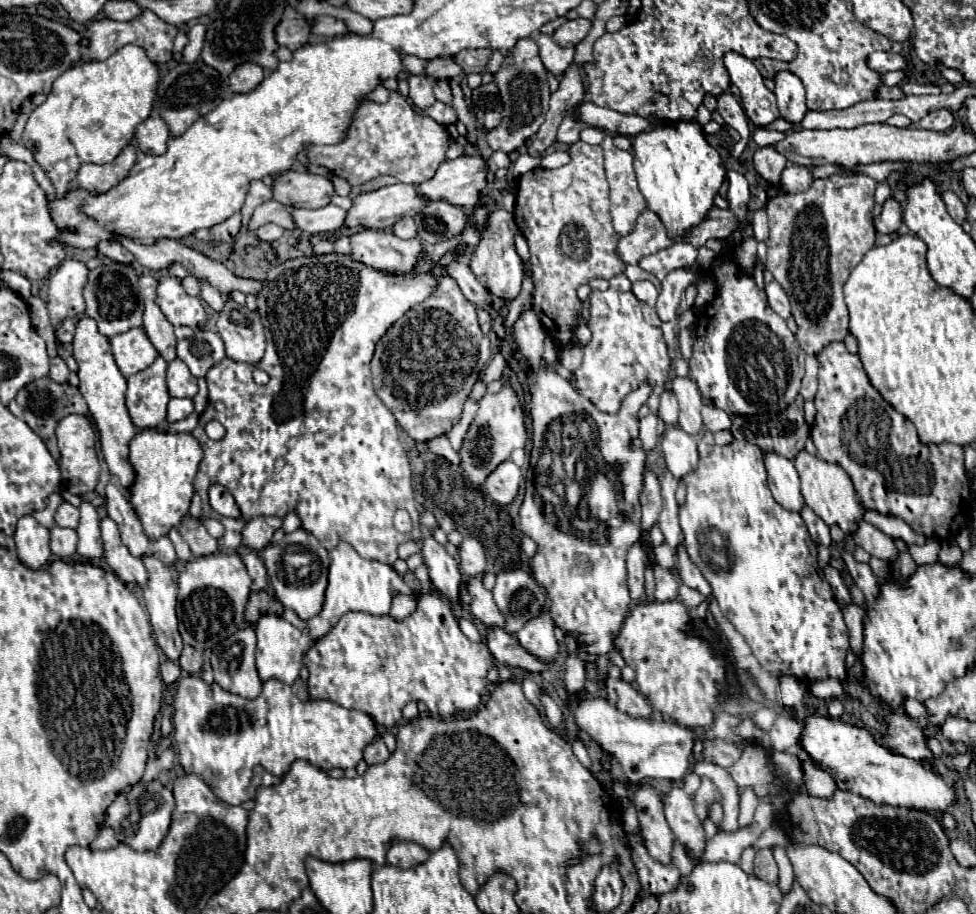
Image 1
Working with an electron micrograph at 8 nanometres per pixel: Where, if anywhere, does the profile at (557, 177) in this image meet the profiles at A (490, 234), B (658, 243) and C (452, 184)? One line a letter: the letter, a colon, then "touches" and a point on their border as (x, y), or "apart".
A: touches (515, 222)
B: touches (617, 253)
C: apart

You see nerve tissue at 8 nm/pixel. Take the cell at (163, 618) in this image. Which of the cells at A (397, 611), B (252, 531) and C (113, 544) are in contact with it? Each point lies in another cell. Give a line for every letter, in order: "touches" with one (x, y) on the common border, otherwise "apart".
A: apart
B: apart
C: touches (146, 572)

